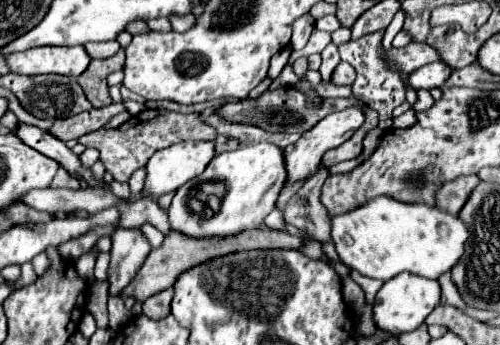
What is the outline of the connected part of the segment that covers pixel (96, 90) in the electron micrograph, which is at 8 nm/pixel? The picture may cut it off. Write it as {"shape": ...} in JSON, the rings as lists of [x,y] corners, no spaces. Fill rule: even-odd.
{"shape":[[[119,49],[115,55],[107,59],[97,59],[91,61],[85,73],[77,77],[77,83],[83,87],[89,103],[93,107],[105,107],[111,105],[113,99],[109,95],[109,85],[107,85],[107,75],[113,71],[119,71],[125,61],[125,49]]]}

